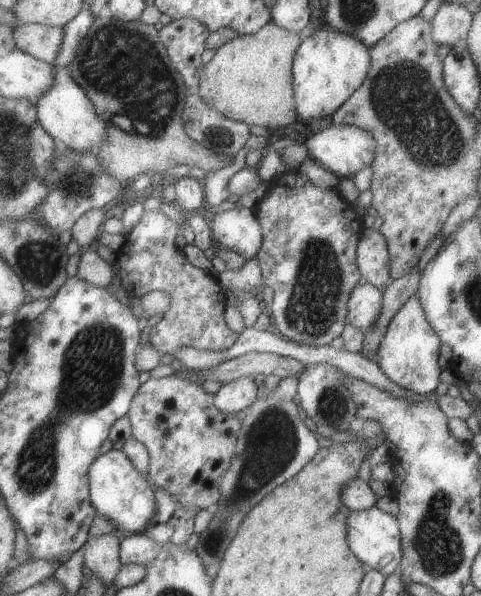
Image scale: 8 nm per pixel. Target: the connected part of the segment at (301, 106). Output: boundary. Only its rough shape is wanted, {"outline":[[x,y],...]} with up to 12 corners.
{"outline":[[316,29],[293,59],[303,123],[328,117],[362,85],[369,47]]}

